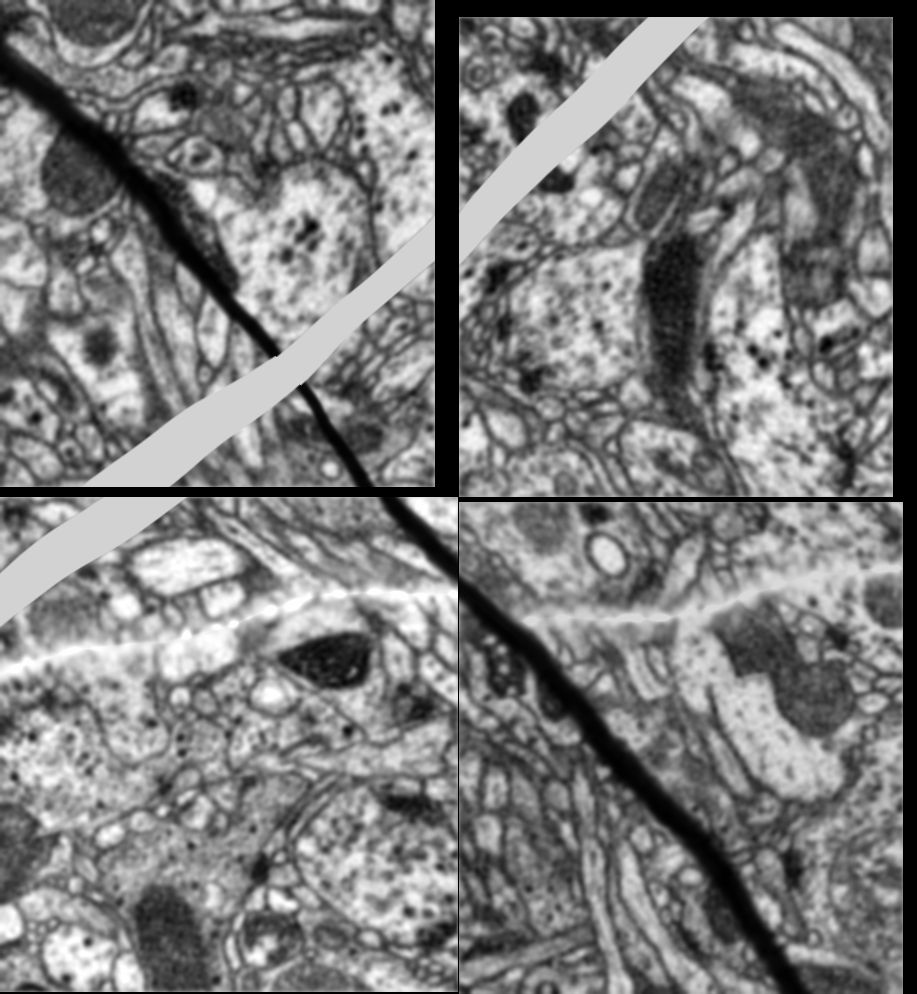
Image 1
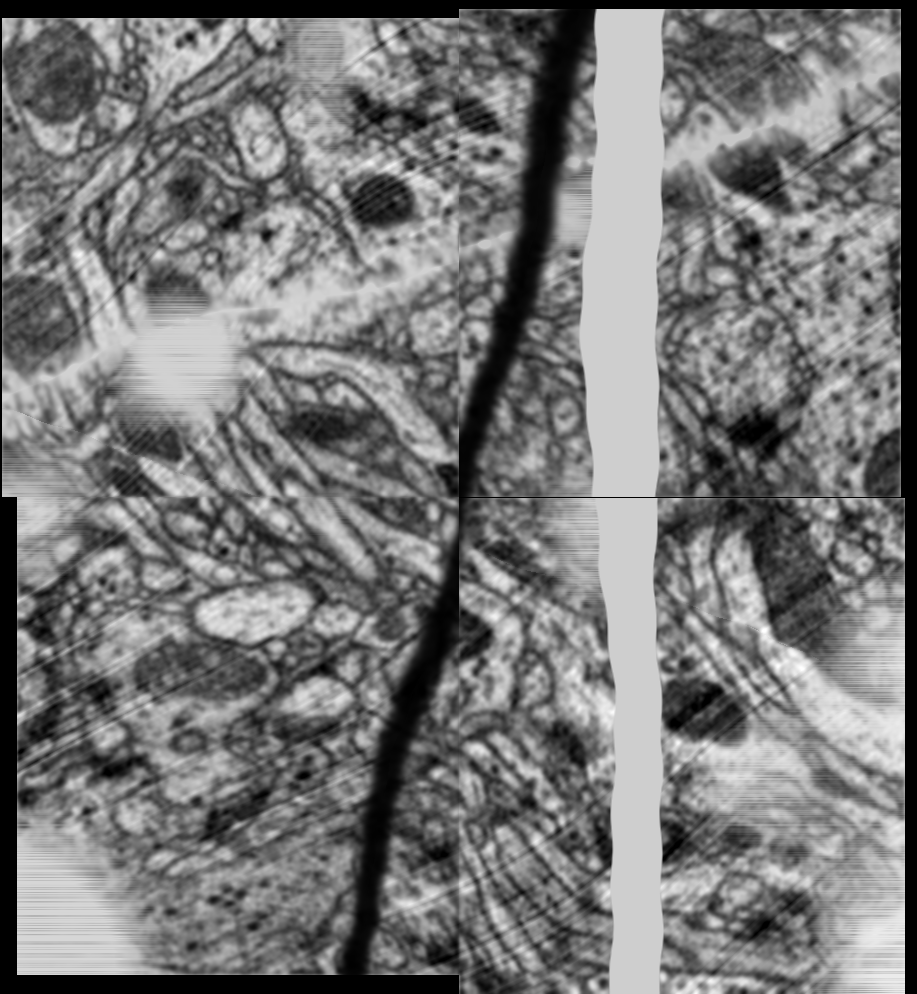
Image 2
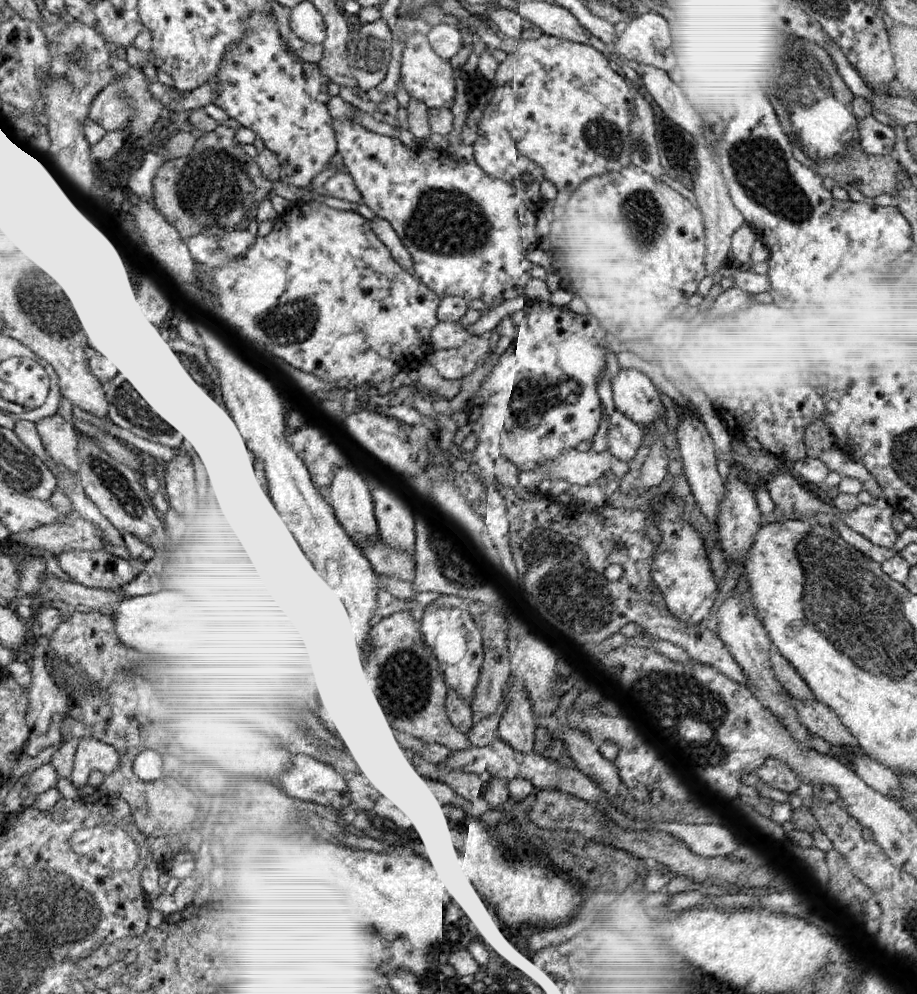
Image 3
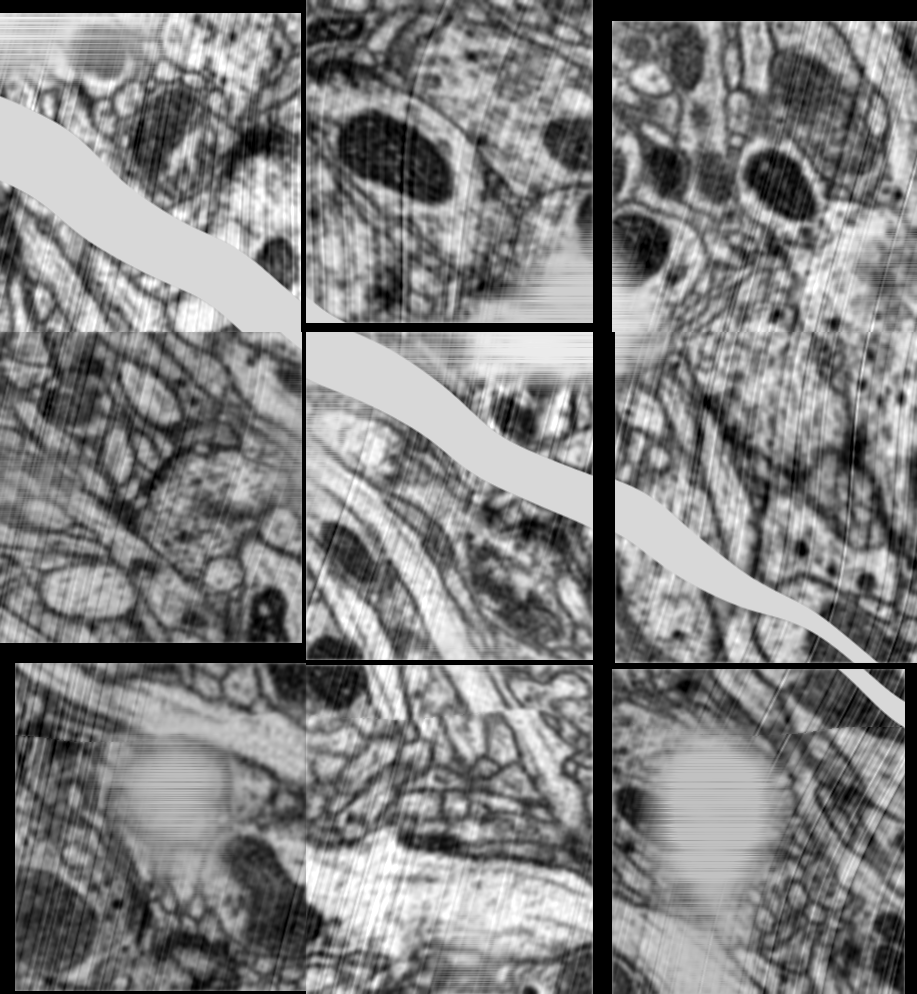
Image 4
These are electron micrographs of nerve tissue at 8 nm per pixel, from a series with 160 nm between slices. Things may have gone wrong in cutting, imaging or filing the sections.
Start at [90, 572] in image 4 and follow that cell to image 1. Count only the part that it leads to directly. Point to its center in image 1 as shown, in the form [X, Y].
[167, 569]

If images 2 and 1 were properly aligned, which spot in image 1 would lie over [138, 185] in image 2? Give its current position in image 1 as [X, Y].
[168, 110]

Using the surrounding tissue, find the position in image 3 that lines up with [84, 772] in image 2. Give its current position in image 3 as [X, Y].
[64, 799]

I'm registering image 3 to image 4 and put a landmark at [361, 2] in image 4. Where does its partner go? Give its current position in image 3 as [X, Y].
[448, 86]

